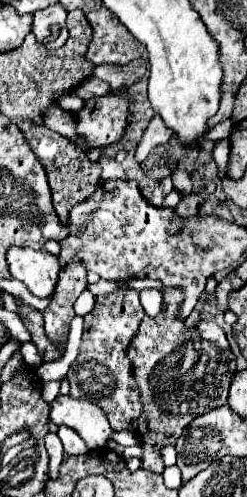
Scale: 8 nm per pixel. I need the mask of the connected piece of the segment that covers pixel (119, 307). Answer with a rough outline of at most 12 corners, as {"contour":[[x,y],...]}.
{"contour":[[138,291],[96,297],[84,317],[70,397],[136,433],[142,405],[126,355]]}

